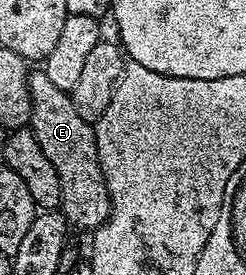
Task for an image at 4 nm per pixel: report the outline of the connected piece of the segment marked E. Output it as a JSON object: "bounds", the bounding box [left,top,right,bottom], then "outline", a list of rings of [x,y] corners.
{"bounds":[27,70,111,231],"outline":[[[32,70],[27,80],[31,98],[29,129],[37,137],[37,145],[41,145],[41,153],[45,153],[53,169],[57,169],[57,181],[61,181],[59,209],[72,228],[93,231],[107,220],[111,211],[105,173],[101,173],[101,161],[97,157],[94,126],[77,113],[70,94],[57,89],[44,71]]]}

